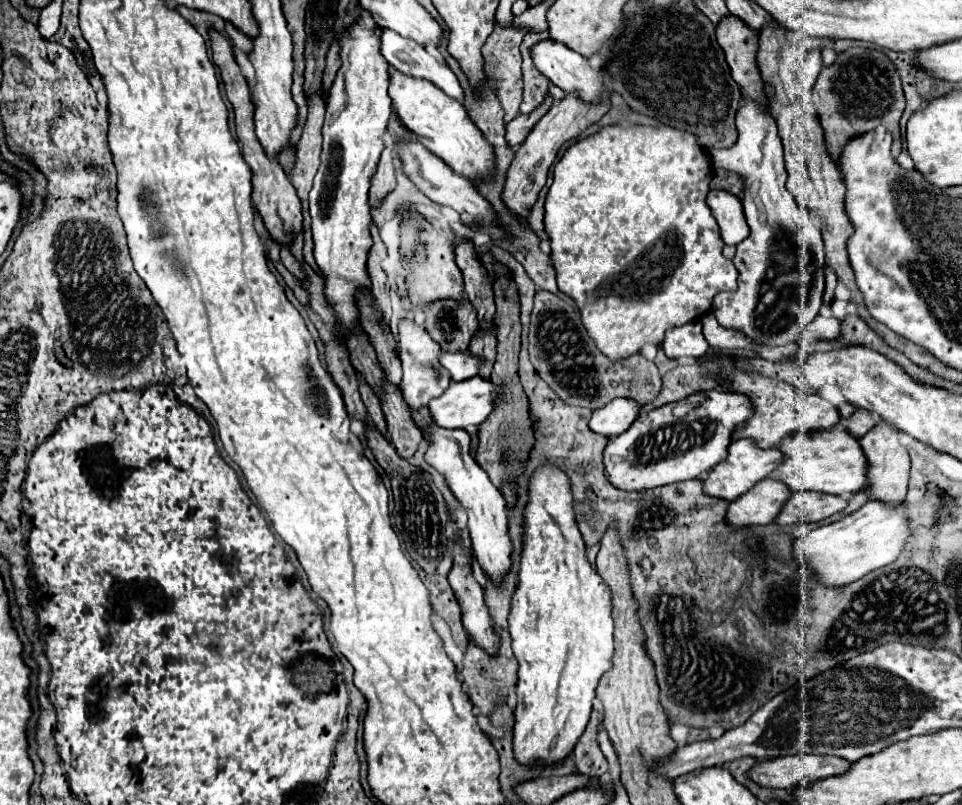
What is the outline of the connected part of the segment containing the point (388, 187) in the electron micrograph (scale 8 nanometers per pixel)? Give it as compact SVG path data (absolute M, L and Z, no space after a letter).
M387 142L379 166L377 166L377 174L373 176L373 184L369 190L369 204L371 208L381 206L383 198L395 188L395 166L393 166L393 142Z

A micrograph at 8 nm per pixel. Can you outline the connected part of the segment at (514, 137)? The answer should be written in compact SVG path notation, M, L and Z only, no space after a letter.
M549 96L539 108L537 108L537 112L531 112L531 114L519 114L515 120L511 120L509 124L507 124L507 144L515 150L525 138L527 138L527 134L533 130L533 126L537 124L537 120L551 108L551 104L553 104L553 98Z

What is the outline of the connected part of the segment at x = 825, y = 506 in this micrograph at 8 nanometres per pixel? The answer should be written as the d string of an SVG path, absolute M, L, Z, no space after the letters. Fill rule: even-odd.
M797 492L791 494L791 498L783 504L781 512L773 520L779 526L795 524L795 522L821 522L823 518L829 518L837 512L841 512L847 506L847 500L831 494L819 494L819 492Z

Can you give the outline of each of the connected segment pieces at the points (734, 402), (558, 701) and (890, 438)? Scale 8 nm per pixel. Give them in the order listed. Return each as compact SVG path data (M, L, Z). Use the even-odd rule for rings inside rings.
M707 390L681 402L641 412L627 432L609 440L603 452L607 480L625 492L641 492L705 476L715 464L725 460L731 434L753 414L753 406L749 404L749 398L741 394ZM677 404L687 406L687 414L681 418L675 414Z
M553 464L541 466L529 484L529 504L525 508L525 536L521 552L519 586L509 614L513 652L519 660L517 706L513 726L513 752L521 766L549 766L565 760L577 746L589 722L595 688L603 672L611 668L613 618L609 588L599 572L589 566L587 550L577 530L569 478Z
M879 422L871 432L865 434L865 438L859 440L863 454L867 458L869 470L867 470L867 494L871 500L885 500L889 504L903 504L907 494L907 480L909 480L909 454L905 446L899 442L899 432L891 428L889 424Z

